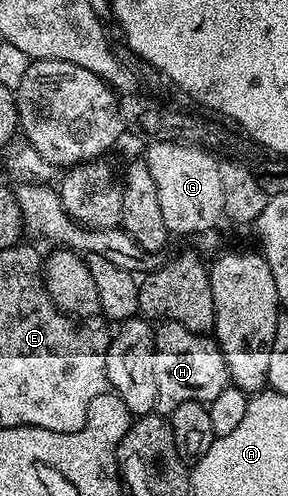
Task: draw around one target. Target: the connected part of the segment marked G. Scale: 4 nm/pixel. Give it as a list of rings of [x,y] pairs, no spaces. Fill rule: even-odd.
[[[157,140],[149,143],[146,159],[151,177],[154,178],[154,187],[158,190],[158,203],[162,209],[162,219],[166,222],[169,233],[188,236],[191,232],[203,234],[213,231],[216,223],[224,216],[224,203],[222,202],[222,185],[218,175],[220,160],[212,157],[211,151],[203,152],[204,148],[195,144],[174,141]]]

